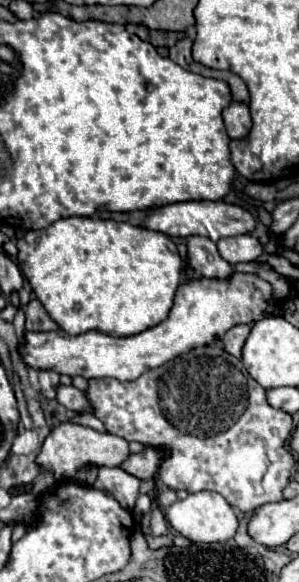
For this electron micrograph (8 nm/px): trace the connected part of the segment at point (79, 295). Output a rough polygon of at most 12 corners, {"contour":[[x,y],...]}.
{"contour":[[59,219],[17,265],[69,335],[167,317],[183,261],[169,235]]}

